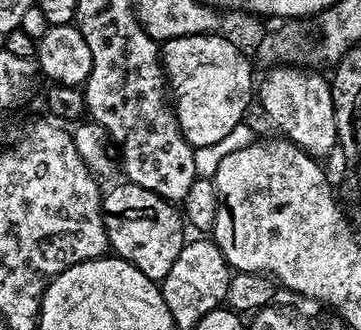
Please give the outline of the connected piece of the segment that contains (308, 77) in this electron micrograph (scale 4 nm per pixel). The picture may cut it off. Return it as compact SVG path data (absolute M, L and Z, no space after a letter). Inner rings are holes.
M298 66L270 68L257 87L257 101L266 115L277 125L283 137L293 141L310 157L324 159L338 148L332 84L317 73Z

